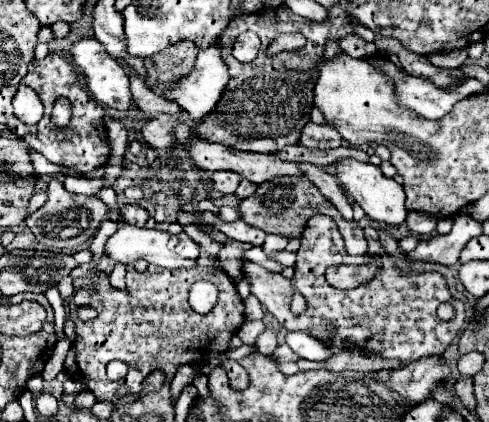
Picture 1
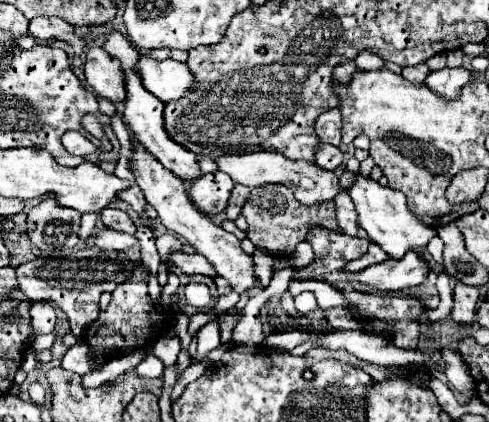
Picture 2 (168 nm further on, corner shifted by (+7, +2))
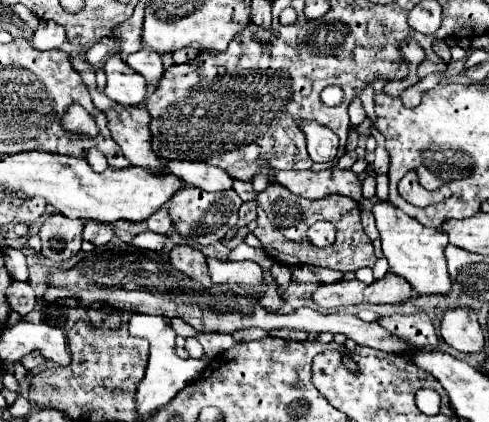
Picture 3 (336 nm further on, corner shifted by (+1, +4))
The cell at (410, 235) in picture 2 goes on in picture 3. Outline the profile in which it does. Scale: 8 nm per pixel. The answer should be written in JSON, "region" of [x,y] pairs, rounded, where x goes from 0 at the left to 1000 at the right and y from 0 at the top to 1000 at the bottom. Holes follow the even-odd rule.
{"region":[[[800,479],[767,483],[763,512],[771,521],[771,545],[779,555],[783,607],[791,611],[800,645],[828,659],[840,673],[840,682],[857,697],[906,697],[906,701],[918,697],[922,659],[906,607],[918,578],[914,559],[906,559],[906,550],[894,550],[885,540],[869,540],[853,521],[840,521],[840,512],[808,493]]]}

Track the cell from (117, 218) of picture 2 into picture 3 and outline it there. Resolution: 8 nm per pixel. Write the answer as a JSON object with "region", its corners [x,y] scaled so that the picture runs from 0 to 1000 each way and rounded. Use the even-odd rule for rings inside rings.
{"region":[[[182,521],[170,540],[170,569],[194,578],[194,583],[215,583],[235,564],[235,536],[231,531],[194,531]]]}

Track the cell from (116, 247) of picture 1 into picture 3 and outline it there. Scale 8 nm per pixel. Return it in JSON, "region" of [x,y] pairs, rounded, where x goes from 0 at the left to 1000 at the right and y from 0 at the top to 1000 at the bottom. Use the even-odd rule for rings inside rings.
{"region":[[[423,616],[431,664],[440,673],[538,673],[542,668],[542,640],[513,616],[501,621],[456,621],[456,616]]]}

